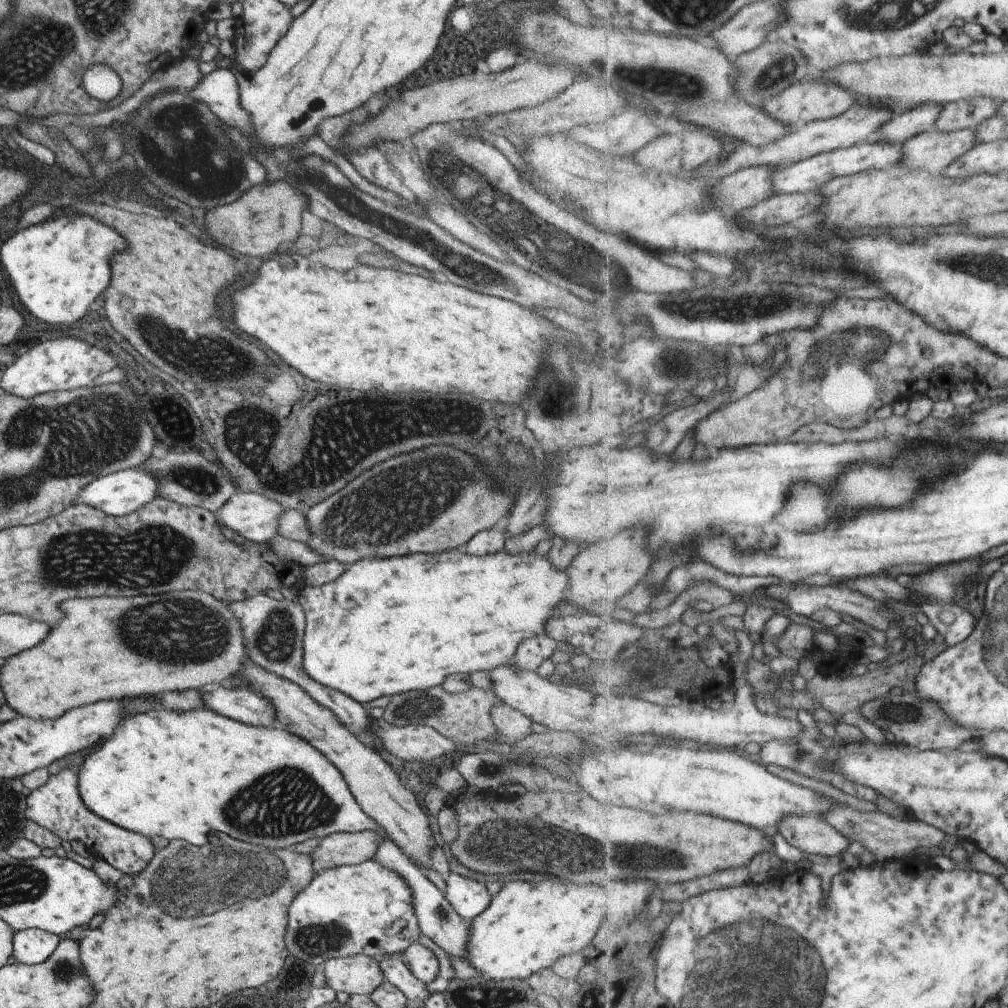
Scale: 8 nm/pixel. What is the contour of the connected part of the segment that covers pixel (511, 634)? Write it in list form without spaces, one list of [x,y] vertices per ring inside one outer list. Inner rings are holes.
[[[453,548],[451,552],[440,552],[435,555],[425,553],[413,553],[410,555],[397,555],[383,557],[382,559],[371,557],[356,560],[348,564],[341,576],[321,586],[303,586],[299,590],[298,604],[301,605],[304,614],[304,635],[302,638],[302,667],[307,676],[316,680],[324,687],[334,688],[344,695],[350,696],[359,704],[371,702],[379,696],[391,696],[407,691],[422,691],[423,689],[440,685],[445,676],[449,674],[471,674],[477,671],[493,670],[510,663],[521,641],[535,635],[543,635],[545,622],[553,616],[553,610],[557,604],[565,602],[565,588],[567,588],[567,574],[559,572],[551,562],[547,562],[545,556],[533,554],[533,552],[519,552],[519,554],[507,554],[507,552],[495,552],[485,556],[469,556]]]

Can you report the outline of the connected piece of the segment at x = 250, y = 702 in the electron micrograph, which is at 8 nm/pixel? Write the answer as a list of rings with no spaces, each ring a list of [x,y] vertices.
[[[227,683],[208,686],[200,690],[203,708],[227,718],[253,725],[267,727],[276,720],[272,704],[255,691],[231,687]]]

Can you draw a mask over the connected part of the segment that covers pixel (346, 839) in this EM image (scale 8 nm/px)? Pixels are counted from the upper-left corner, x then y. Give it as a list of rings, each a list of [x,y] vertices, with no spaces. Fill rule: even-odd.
[[[372,830],[327,835],[310,854],[314,872],[373,859],[381,840],[382,836]]]

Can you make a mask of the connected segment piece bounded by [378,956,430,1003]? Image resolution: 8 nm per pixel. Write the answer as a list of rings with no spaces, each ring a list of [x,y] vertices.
[[[397,956],[378,958],[378,965],[385,980],[396,986],[403,994],[403,999],[423,1003],[430,992],[419,979],[416,979]]]

